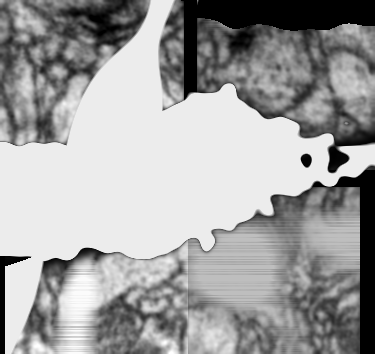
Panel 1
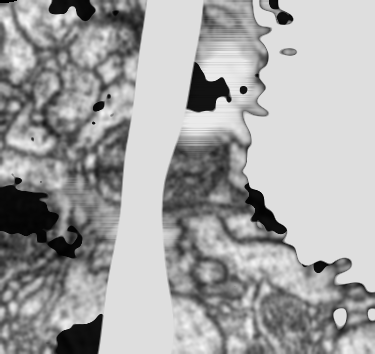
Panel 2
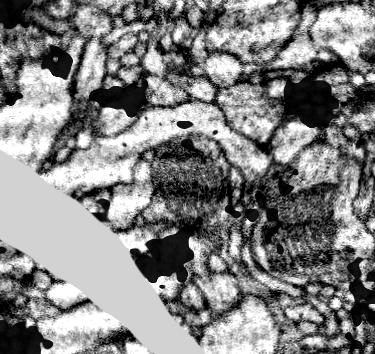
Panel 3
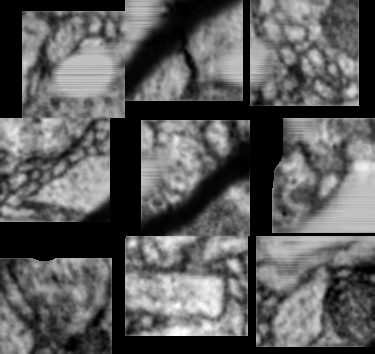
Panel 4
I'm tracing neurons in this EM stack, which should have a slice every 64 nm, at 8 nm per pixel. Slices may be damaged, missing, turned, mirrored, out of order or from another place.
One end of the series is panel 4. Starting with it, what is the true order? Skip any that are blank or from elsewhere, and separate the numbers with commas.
4, 2, 3, 1

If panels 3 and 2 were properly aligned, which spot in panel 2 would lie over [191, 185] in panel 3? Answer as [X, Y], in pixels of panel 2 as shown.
[183, 172]

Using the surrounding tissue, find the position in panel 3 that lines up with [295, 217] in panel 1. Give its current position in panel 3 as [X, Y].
[325, 221]

